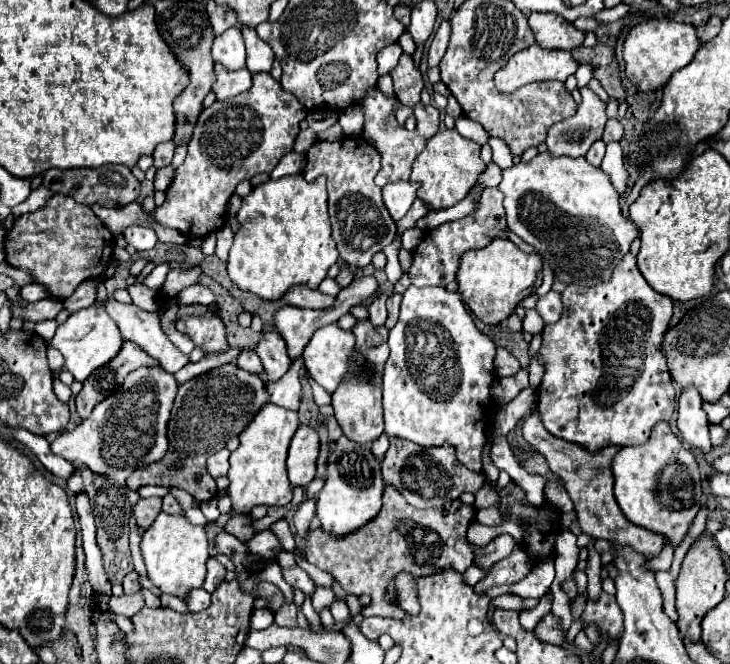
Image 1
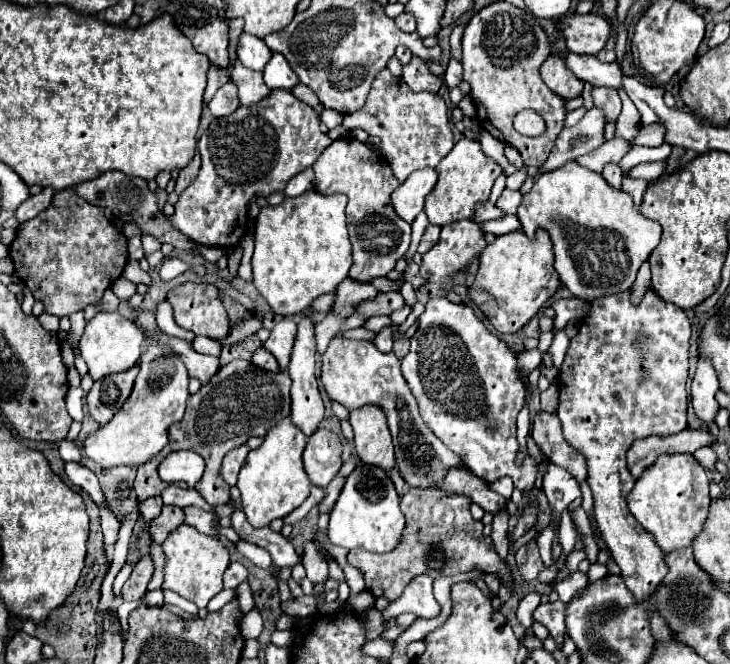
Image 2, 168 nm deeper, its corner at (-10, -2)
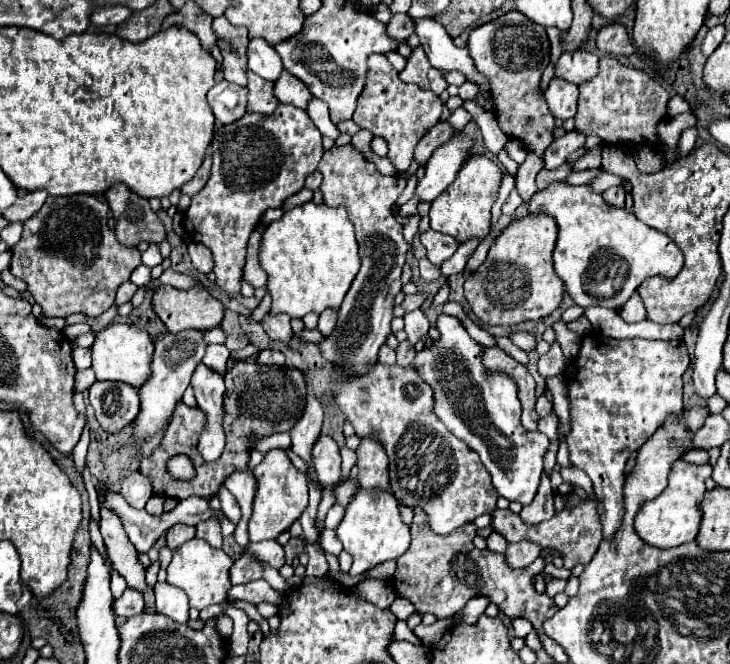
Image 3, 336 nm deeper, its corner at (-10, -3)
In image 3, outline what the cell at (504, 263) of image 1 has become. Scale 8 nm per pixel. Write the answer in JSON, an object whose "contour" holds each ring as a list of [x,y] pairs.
{"contour":[[[526,215],[514,219],[496,237],[486,261],[464,283],[466,301],[482,323],[514,327],[524,321],[538,321],[560,305],[564,283],[552,267],[556,233],[556,223],[548,215]]]}

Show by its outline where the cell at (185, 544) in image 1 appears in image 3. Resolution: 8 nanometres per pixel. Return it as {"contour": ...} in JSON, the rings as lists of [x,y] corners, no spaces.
{"contour":[[[190,539],[184,545],[180,545],[178,549],[174,549],[174,557],[172,563],[168,565],[168,583],[174,587],[180,587],[182,591],[186,591],[188,599],[190,599],[190,607],[196,607],[198,611],[214,605],[214,603],[222,603],[226,599],[226,591],[232,587],[230,579],[228,579],[228,571],[232,567],[232,559],[222,551],[222,549],[214,549],[212,545],[208,545],[204,539]]]}

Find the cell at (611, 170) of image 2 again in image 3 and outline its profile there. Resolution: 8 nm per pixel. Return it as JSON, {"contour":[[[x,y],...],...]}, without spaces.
{"contour":[[[610,187],[608,191],[604,191],[602,193],[604,195],[604,199],[610,203],[610,205],[620,205],[620,207],[624,207],[624,195],[626,195],[626,191],[624,191],[624,187]]]}

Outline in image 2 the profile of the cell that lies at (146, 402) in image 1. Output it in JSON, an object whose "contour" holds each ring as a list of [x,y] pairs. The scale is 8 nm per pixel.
{"contour":[[[142,312],[138,324],[150,334],[144,344],[144,354],[140,358],[140,372],[134,384],[134,390],[122,410],[98,432],[90,434],[84,442],[84,452],[88,458],[98,462],[104,468],[112,466],[140,466],[156,456],[170,440],[168,428],[174,422],[180,422],[188,398],[188,370],[182,360],[176,358],[170,346],[160,346],[154,338],[154,330],[160,330],[154,322],[152,312]]]}

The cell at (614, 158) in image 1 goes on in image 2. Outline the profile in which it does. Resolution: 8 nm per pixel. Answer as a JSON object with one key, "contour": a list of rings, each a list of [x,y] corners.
{"contour":[[[624,176],[624,186],[622,186],[624,192],[628,192],[634,200],[636,206],[642,204],[642,196],[644,196],[644,190],[646,190],[646,182],[644,180],[630,180],[628,176]]]}

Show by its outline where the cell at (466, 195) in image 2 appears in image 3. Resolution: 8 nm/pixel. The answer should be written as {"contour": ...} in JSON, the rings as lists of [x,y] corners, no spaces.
{"contour":[[[470,155],[458,171],[454,183],[450,183],[450,187],[432,201],[430,227],[434,231],[460,239],[462,243],[468,239],[484,239],[490,229],[490,207],[498,193],[500,175],[500,165],[486,155]]]}

